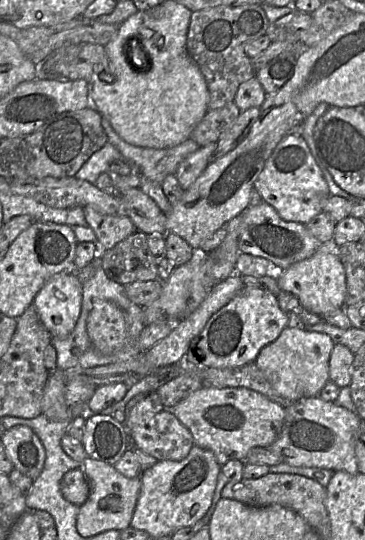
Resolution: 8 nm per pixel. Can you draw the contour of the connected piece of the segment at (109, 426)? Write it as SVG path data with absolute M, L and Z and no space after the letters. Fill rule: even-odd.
M95 413L85 419L81 444L89 458L114 465L129 448L126 425L110 415Z

